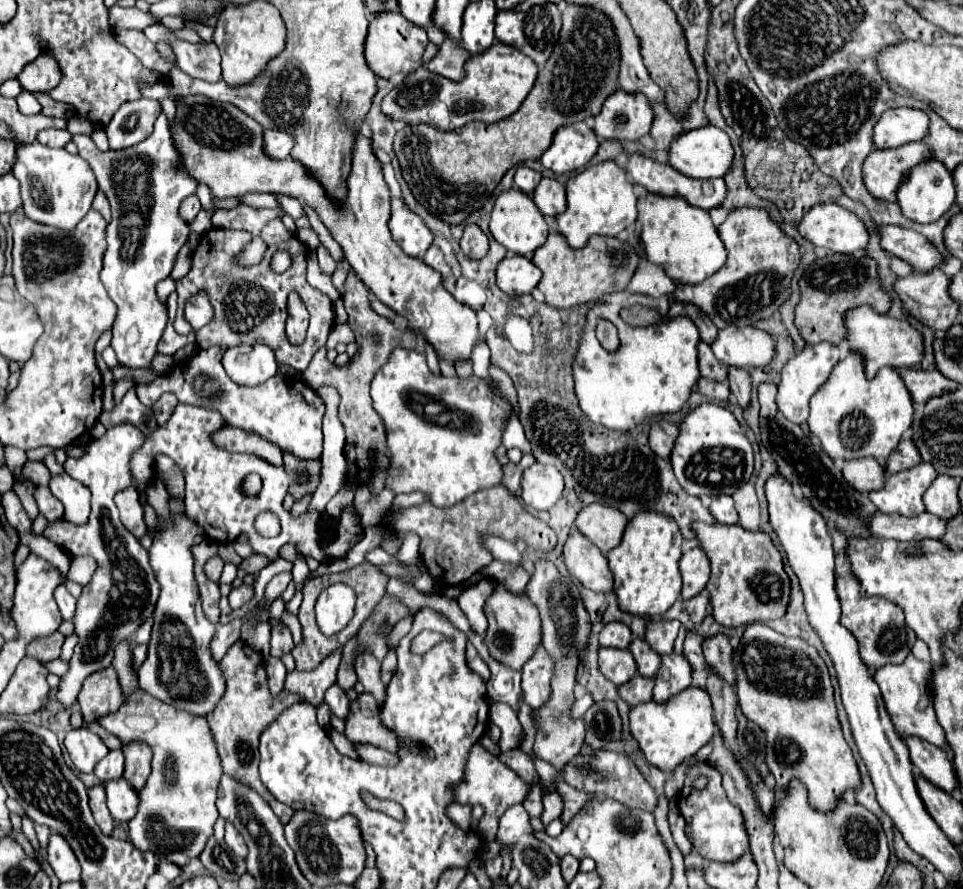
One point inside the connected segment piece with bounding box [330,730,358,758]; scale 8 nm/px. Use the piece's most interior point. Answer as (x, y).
(344, 746)

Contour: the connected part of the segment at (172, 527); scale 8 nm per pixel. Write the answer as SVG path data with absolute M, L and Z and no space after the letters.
M176 504L170 506L172 522L162 526L162 532L154 538L150 548L150 564L160 584L160 598L154 610L148 658L138 670L138 680L154 698L194 716L208 716L216 708L216 702L222 700L226 680L222 676L220 662L214 660L210 652L216 624L212 624L202 612L202 600L194 580L194 560L190 554L190 546L202 542L204 534L194 526L194 522L186 516L178 516L176 512L184 512L184 508Z

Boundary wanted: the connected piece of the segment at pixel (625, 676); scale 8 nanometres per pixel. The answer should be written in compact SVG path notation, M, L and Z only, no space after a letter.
M600 648L598 666L600 672L616 686L626 684L638 672L636 660L630 654L630 650L618 650L618 648Z

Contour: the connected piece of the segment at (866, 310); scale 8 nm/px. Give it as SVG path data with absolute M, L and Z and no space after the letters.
M858 306L850 310L846 316L848 326L848 342L852 350L862 352L866 360L866 376L874 378L874 374L882 366L894 366L894 368L910 368L916 366L924 358L924 340L922 334L912 328L906 320L892 318L890 314L878 314L872 306Z

